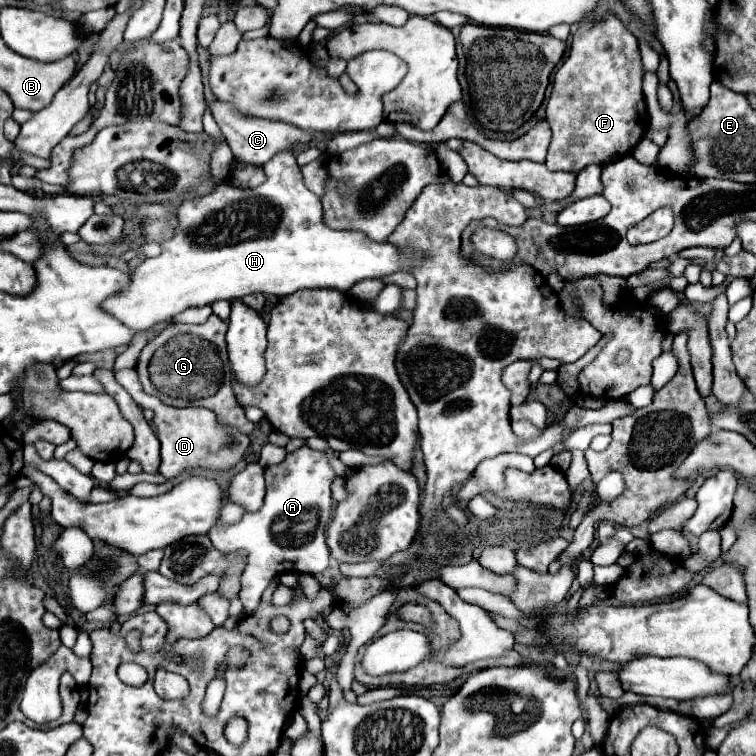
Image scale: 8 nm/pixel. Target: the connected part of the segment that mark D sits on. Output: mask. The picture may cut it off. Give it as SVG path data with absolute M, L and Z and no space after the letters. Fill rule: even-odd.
M118 370L116 380L118 380L118 384L122 384L126 388L126 392L140 406L154 410L154 424L158 430L158 440L162 442L160 474L166 480L174 480L176 476L180 476L184 472L192 472L196 468L228 472L244 458L244 454L250 446L250 436L240 432L238 428L230 428L226 424L220 424L212 410L200 408L200 406L188 406L188 408L166 406L156 396L148 396L142 390L142 386L138 382L138 374L134 370Z

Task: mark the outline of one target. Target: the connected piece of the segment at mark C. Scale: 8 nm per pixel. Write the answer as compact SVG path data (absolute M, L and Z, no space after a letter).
M212 102L208 104L216 124L220 126L228 146L234 152L234 158L244 162L244 164L254 164L254 166L264 166L274 154L282 152L282 150L294 150L296 146L304 146L310 144L314 140L314 136L306 130L300 130L292 124L284 124L284 122L272 122L272 120L264 120L264 118L244 118L242 114L236 114L236 110L232 110L228 106L228 102Z

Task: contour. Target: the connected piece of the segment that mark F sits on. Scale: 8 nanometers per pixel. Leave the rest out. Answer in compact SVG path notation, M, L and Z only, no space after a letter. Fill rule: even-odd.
M606 16L598 22L580 22L578 30L572 36L570 54L554 76L554 86L546 108L546 120L552 128L546 166L550 170L566 170L578 174L588 164L606 166L632 154L636 144L650 128L650 116L642 94L642 76L644 68L638 40L616 16Z

